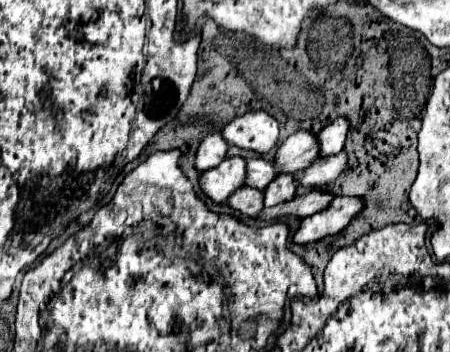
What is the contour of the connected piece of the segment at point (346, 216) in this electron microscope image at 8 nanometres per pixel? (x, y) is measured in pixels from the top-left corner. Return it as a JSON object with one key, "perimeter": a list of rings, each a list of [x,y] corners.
{"perimeter":[[[336,197],[330,201],[330,205],[310,217],[304,217],[300,221],[300,227],[296,229],[292,241],[294,243],[314,243],[326,235],[340,233],[352,219],[352,215],[358,215],[362,207],[362,199],[348,199],[348,197]]]}

